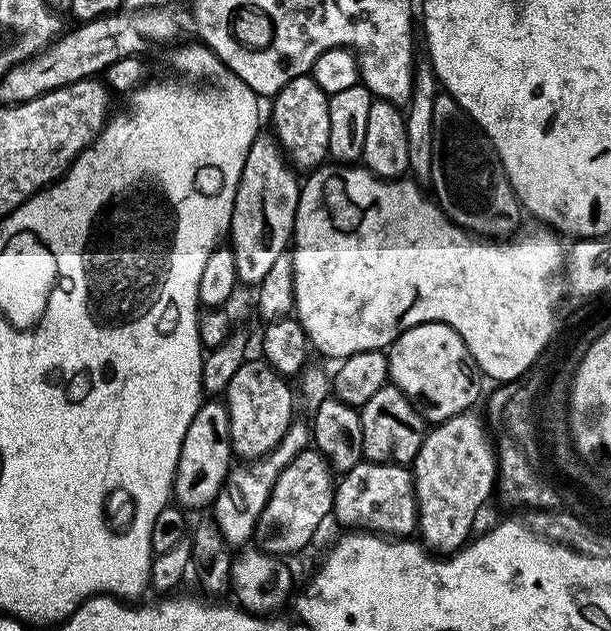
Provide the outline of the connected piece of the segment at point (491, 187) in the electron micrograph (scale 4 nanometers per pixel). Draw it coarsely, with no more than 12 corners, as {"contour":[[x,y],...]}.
{"contour":[[434,100],[431,186],[470,234],[507,240],[522,207],[494,144]]}

